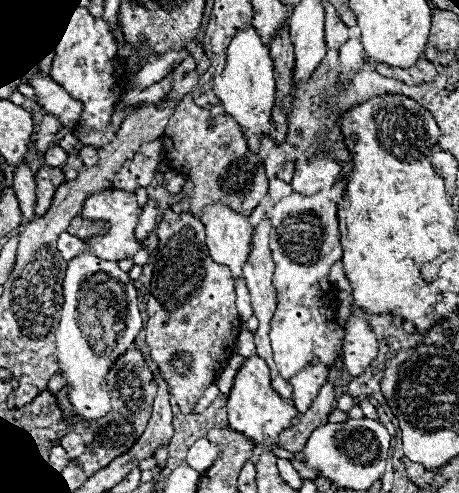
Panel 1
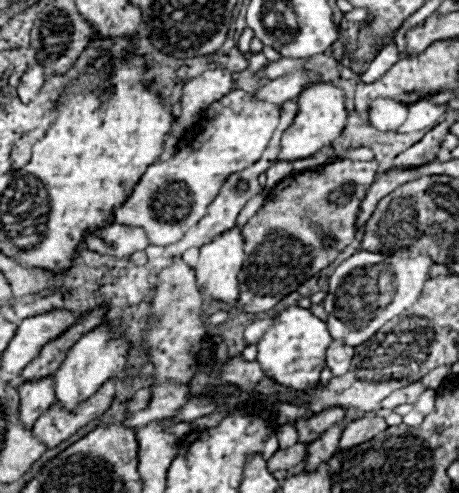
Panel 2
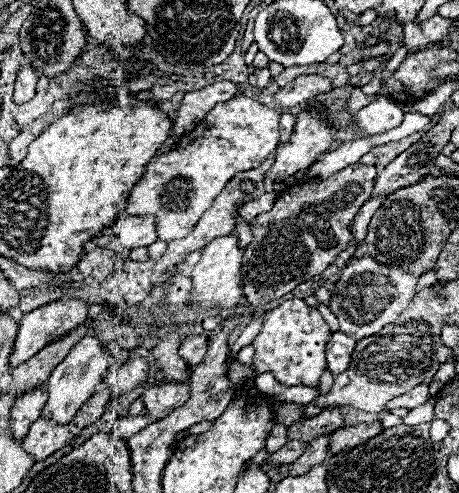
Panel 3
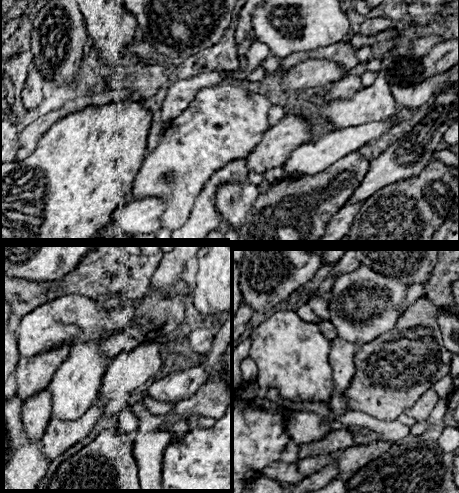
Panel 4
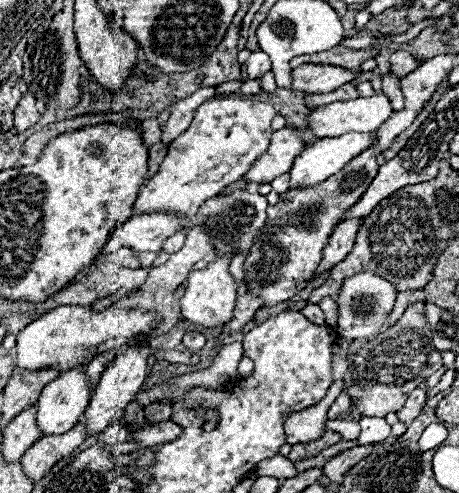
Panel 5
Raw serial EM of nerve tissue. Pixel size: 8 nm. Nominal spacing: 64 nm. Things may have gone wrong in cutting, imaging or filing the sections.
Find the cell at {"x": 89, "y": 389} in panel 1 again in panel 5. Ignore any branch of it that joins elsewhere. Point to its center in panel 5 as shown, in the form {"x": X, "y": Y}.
{"x": 365, "y": 302}

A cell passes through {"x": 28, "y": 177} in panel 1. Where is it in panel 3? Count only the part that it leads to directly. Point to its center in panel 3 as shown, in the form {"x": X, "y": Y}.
{"x": 317, "y": 455}

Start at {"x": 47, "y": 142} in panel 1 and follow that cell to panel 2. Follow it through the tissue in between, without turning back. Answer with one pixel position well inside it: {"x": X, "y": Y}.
{"x": 285, "y": 460}

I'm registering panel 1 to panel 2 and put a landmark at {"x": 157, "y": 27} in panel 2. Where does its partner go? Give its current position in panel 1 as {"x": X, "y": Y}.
{"x": 435, "y": 352}

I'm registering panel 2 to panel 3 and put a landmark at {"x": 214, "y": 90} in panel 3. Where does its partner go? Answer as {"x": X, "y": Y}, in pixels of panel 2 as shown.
{"x": 207, "y": 85}

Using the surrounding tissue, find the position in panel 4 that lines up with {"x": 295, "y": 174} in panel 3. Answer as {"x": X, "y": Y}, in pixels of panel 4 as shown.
{"x": 282, "y": 163}

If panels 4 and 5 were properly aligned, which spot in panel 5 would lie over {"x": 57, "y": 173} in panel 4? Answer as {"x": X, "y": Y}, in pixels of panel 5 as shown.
{"x": 56, "y": 181}

